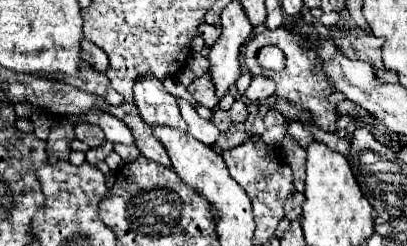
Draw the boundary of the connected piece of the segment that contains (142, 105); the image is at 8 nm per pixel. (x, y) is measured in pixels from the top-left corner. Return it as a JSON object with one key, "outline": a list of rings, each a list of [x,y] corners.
{"outline":[[[141,76],[133,84],[133,98],[139,108],[139,116],[151,126],[173,126],[187,130],[185,120],[181,118],[177,98],[171,96],[163,82],[153,76]]]}

